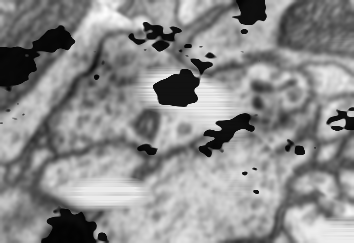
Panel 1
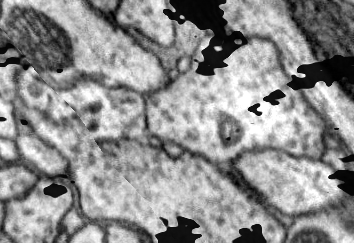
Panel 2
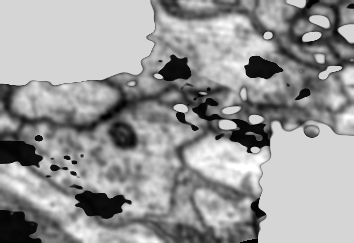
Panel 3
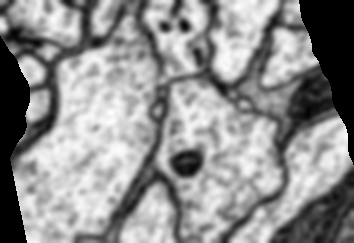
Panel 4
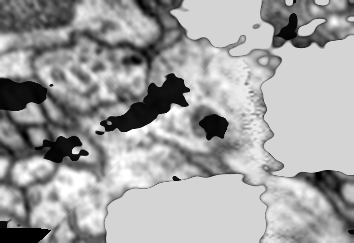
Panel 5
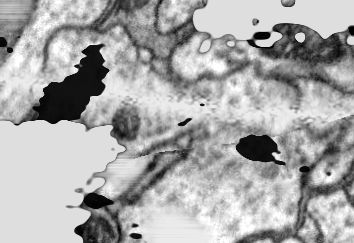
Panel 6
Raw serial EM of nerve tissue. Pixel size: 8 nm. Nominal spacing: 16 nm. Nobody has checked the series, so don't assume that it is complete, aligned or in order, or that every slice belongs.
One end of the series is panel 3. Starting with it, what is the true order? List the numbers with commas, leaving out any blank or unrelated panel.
3, 1, 2, 4, 6, 5

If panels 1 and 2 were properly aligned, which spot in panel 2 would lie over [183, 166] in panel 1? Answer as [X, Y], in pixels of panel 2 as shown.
[194, 170]

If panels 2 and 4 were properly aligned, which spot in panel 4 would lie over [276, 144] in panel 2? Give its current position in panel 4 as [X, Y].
[184, 211]

